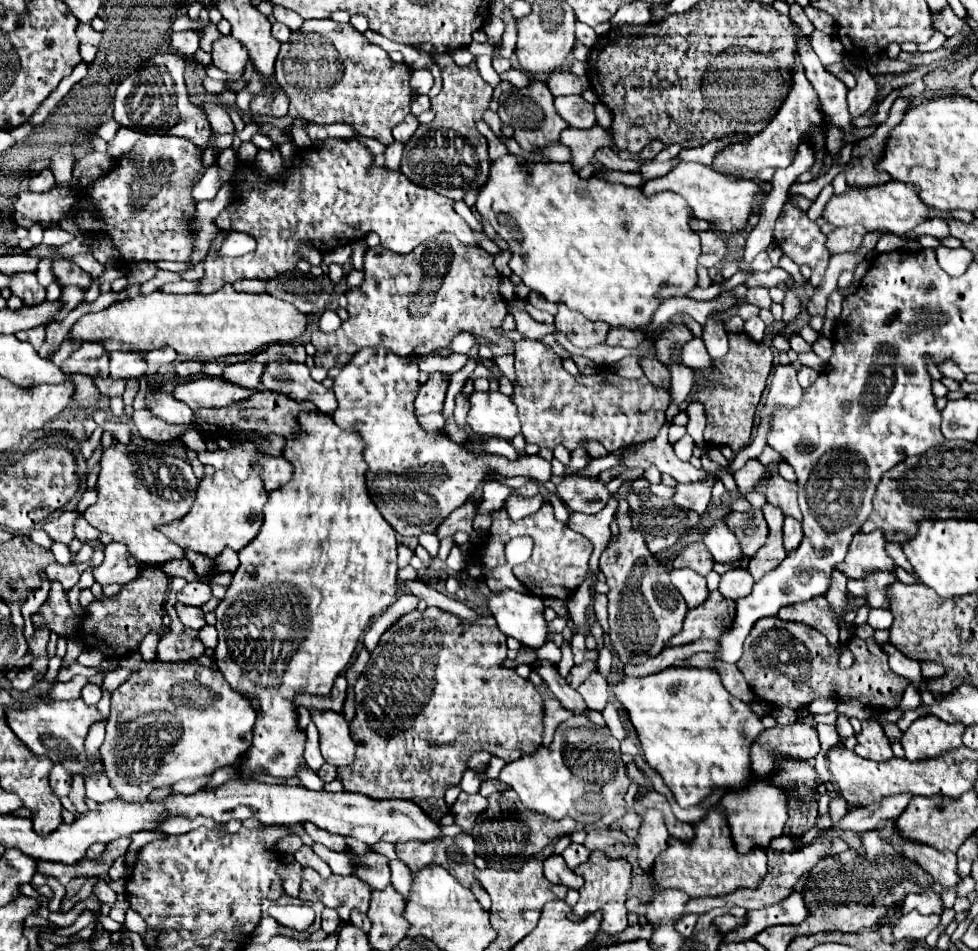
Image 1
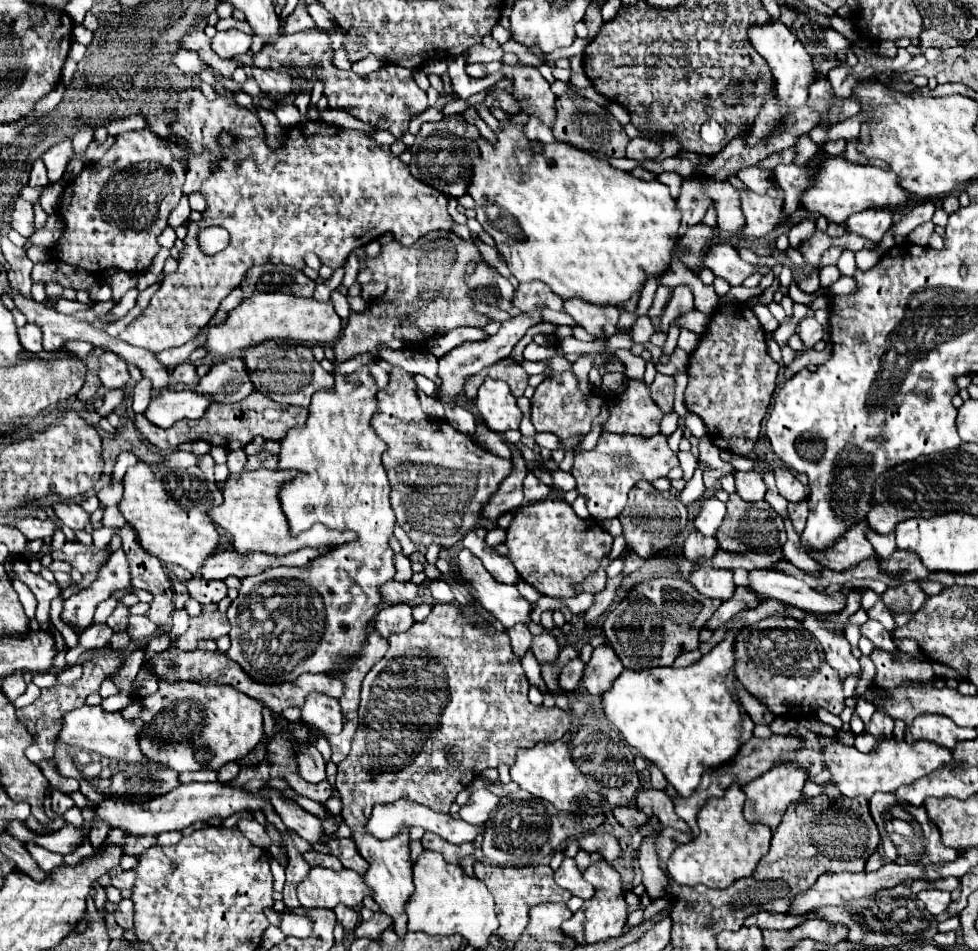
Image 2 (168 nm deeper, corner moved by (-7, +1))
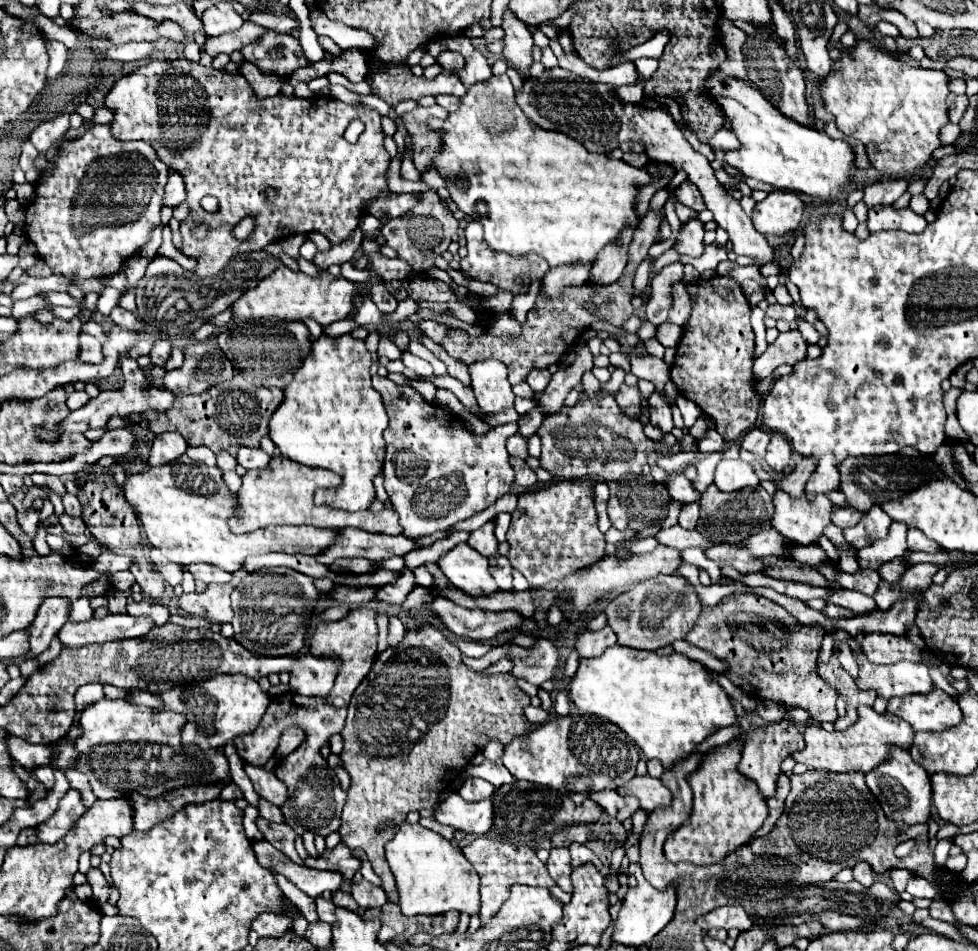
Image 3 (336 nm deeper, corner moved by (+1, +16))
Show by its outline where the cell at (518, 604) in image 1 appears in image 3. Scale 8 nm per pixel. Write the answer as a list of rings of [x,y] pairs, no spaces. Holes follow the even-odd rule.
[[[466,542],[446,552],[446,556],[438,560],[438,566],[456,588],[472,596],[484,596],[486,592],[482,590],[486,590],[484,586],[492,580],[488,572],[488,560],[480,556],[474,548],[470,548]]]

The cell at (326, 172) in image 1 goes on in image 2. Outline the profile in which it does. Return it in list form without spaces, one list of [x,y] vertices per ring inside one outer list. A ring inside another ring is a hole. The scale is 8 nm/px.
[[[198,89],[190,91],[190,109],[184,111],[184,117],[180,117],[182,113],[178,113],[178,123],[172,123],[170,131],[170,135],[182,137],[184,143],[172,141],[170,151],[174,159],[182,163],[188,161],[188,153],[210,151],[214,155],[210,177],[200,187],[200,193],[206,199],[206,209],[202,213],[202,219],[190,223],[188,227],[184,249],[180,251],[178,259],[178,269],[164,277],[162,287],[152,295],[144,313],[118,335],[120,341],[134,347],[144,347],[152,353],[188,343],[194,337],[194,331],[198,331],[200,325],[206,325],[212,319],[220,301],[238,287],[252,265],[282,263],[302,269],[302,257],[312,251],[320,257],[322,265],[338,269],[344,265],[350,251],[364,247],[386,233],[394,235],[396,241],[408,247],[430,231],[450,231],[450,227],[454,225],[454,221],[446,213],[444,193],[412,177],[408,167],[392,155],[388,145],[374,143],[366,133],[334,127],[324,121],[306,121],[288,127],[282,145],[272,151],[266,145],[264,127],[252,111],[236,105],[234,99],[228,97],[216,97],[214,101],[208,101],[204,95],[198,95]],[[222,131],[232,135],[232,143],[228,147],[220,145]],[[208,225],[220,225],[230,233],[228,249],[216,255],[204,255],[200,251],[196,237],[198,231]]]

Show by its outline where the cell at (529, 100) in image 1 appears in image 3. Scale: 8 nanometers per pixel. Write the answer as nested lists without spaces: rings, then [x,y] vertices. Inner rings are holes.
[[[510,10],[504,12],[504,24],[502,24],[506,36],[504,36],[504,58],[514,64],[514,68],[524,74],[526,80],[530,80],[530,66],[532,66],[532,34]]]

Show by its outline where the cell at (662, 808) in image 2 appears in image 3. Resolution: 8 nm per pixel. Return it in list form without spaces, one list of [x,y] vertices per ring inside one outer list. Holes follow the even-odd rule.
[[[634,776],[626,784],[626,794],[632,794],[640,800],[640,808],[652,812],[658,806],[670,806],[672,804],[672,792],[652,776]]]

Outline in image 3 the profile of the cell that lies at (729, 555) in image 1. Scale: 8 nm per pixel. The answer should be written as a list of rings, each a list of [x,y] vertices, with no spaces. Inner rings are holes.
[[[676,474],[676,476],[668,476],[668,494],[670,498],[678,500],[680,504],[688,504],[688,502],[700,502],[702,494],[694,488],[694,484],[684,476],[684,474]]]

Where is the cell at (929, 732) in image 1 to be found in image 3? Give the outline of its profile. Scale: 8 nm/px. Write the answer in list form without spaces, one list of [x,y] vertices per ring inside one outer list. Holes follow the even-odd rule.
[[[930,692],[930,696],[902,696],[888,700],[888,712],[914,724],[914,730],[946,730],[962,722],[962,710],[946,692]]]

